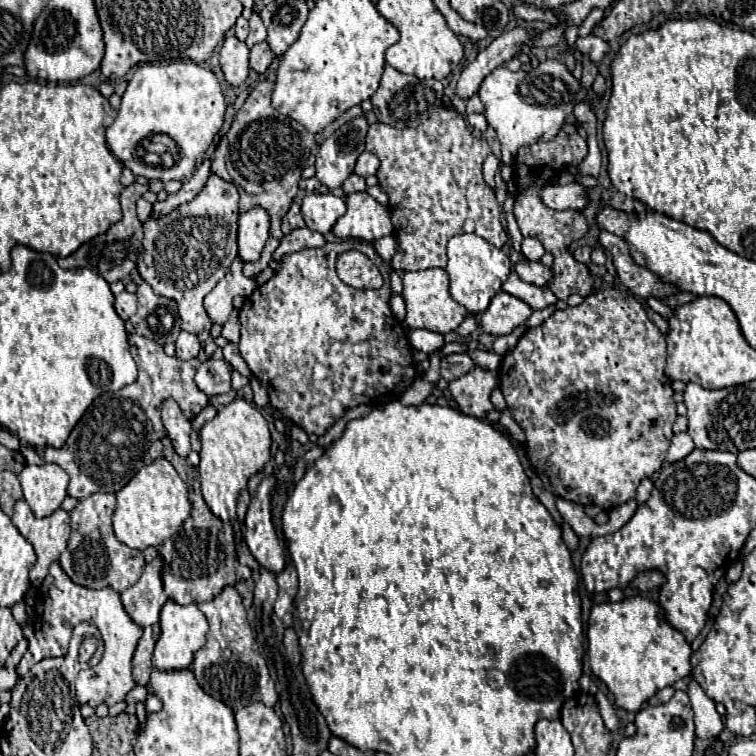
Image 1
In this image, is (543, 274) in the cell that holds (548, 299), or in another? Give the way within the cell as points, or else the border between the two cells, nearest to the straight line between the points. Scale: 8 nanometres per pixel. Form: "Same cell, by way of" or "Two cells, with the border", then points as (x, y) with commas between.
Two cells, with the border (513, 272), (516, 273), (516, 275), (526, 283), (538, 285), (538, 287), (548, 286)

